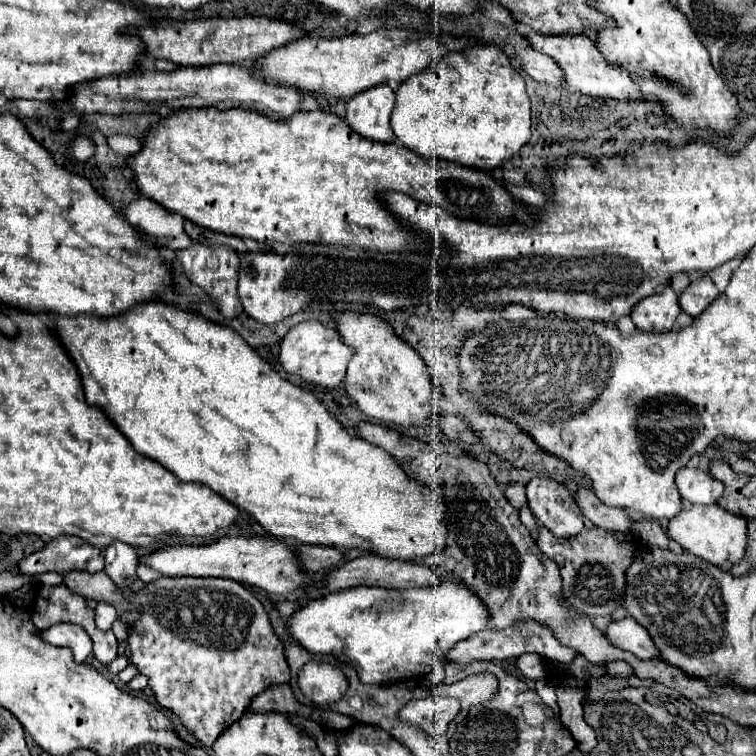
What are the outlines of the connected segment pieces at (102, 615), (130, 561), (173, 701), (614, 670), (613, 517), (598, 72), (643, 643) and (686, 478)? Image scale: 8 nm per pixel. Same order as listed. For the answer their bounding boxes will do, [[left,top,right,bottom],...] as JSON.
[[96,604,116,630],[104,542,138,588],[130,578,290,746],[604,660,634,680],[576,486,630,532],[526,32,644,98],[604,616,658,660],[676,466,724,506]]

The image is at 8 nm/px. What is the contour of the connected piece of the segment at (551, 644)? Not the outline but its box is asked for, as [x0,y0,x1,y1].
[432,622,576,666]

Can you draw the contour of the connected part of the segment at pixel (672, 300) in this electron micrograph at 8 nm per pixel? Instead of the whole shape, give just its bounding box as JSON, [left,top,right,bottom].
[632,286,678,332]

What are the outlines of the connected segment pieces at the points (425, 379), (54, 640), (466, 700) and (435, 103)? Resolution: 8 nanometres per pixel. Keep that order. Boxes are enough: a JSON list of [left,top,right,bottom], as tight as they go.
[[334,312,434,426],[38,624,92,662],[442,674,498,714],[390,44,532,170]]

